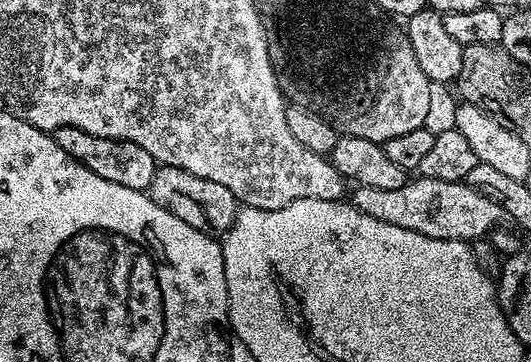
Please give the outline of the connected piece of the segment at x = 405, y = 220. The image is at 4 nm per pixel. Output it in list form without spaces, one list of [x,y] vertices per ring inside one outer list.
[[[421,175],[407,179],[404,187],[396,191],[384,191],[381,187],[357,186],[352,193],[352,204],[364,215],[381,219],[383,223],[396,223],[396,227],[408,227],[408,231],[420,231],[428,239],[452,239],[473,243],[485,238],[490,230],[504,221],[502,208],[492,199],[480,195],[465,181],[428,179]]]

